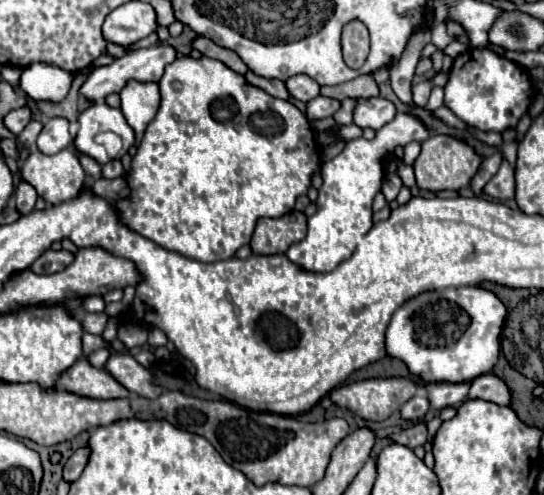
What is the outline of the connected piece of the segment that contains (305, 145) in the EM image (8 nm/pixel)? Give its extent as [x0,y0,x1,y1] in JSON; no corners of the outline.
[113,57,321,263]

